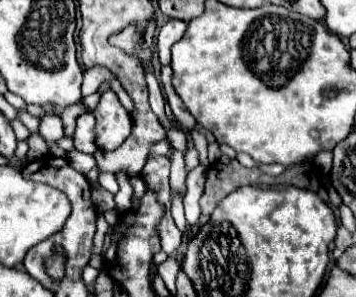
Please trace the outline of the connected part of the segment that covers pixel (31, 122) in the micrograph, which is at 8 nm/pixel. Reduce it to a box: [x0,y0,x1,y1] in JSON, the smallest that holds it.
[18,108,39,134]

